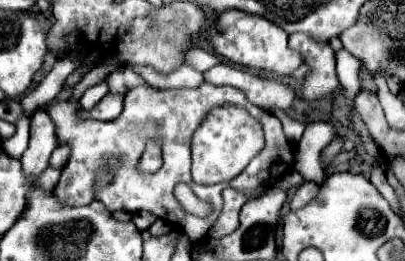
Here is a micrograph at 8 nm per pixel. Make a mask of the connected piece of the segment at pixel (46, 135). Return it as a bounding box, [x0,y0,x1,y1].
[22,109,56,177]

